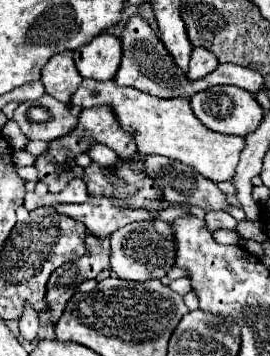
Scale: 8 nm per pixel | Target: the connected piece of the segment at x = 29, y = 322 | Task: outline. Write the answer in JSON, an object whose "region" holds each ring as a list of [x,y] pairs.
{"region":[[[27,305],[27,309],[23,309],[21,319],[19,319],[19,331],[23,335],[23,339],[35,339],[37,337],[37,329],[39,329],[39,317],[41,313],[35,313],[31,309],[31,305]]]}

